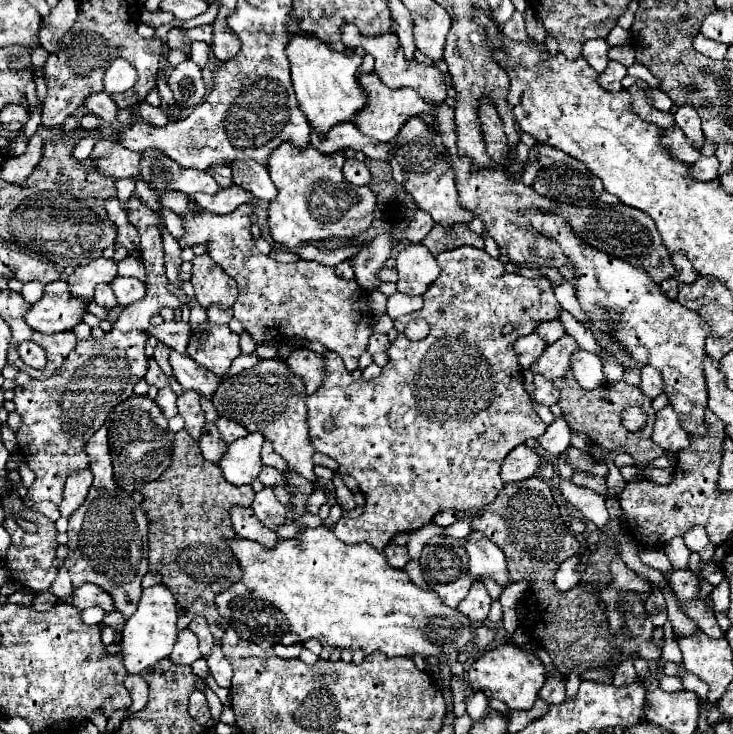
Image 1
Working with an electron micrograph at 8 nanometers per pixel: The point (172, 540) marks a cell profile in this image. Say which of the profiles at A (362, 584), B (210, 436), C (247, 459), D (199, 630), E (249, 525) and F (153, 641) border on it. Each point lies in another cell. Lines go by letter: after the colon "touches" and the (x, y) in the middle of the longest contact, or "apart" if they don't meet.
A: touches (233, 583)
B: touches (203, 455)
C: touches (228, 480)
D: touches (201, 616)
E: touches (230, 518)
F: touches (175, 602)

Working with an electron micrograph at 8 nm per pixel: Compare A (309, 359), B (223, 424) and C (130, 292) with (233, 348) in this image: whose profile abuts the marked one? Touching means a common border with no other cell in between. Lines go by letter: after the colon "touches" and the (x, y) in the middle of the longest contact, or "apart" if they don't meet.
A: apart
B: apart
C: apart

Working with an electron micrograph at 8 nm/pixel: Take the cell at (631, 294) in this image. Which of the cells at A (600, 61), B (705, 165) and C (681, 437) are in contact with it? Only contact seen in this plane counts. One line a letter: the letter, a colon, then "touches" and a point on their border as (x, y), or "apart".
A: apart
B: apart
C: touches (679, 419)

